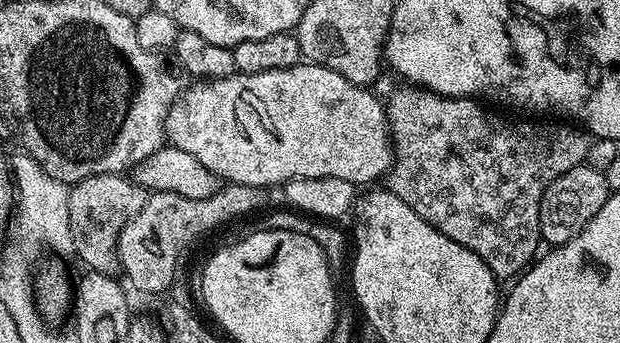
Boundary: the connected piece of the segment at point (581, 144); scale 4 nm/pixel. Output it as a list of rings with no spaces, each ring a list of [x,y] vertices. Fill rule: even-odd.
[[[401,85],[387,99],[393,148],[393,166],[387,172],[387,187],[395,193],[395,197],[399,197],[399,201],[411,205],[411,209],[415,209],[415,213],[419,213],[427,225],[439,229],[443,237],[451,237],[451,241],[463,245],[463,249],[471,249],[471,253],[479,256],[498,280],[512,280],[534,262],[538,254],[537,246],[542,246],[539,201],[547,185],[551,185],[555,177],[585,163],[591,139],[577,125],[566,125],[561,121],[553,121],[557,123],[550,127],[508,123],[480,105],[485,106],[473,97],[452,99],[446,95],[436,95],[424,87]]]

